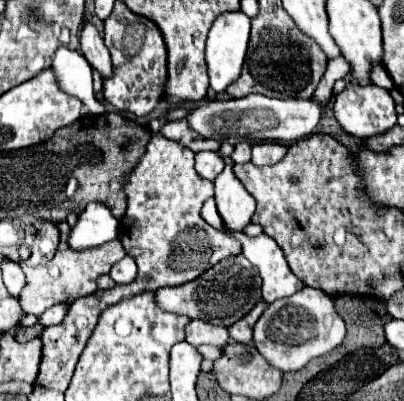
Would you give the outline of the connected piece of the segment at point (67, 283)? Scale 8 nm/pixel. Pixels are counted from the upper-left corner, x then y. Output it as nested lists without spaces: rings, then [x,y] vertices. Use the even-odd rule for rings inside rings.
[[[62,221],[62,223],[58,223],[58,229],[60,229],[60,245],[58,245],[58,251],[56,251],[52,263],[44,265],[44,267],[20,265],[24,275],[26,275],[26,285],[24,285],[18,301],[20,301],[20,307],[24,309],[24,313],[28,313],[28,315],[40,317],[48,307],[52,307],[56,303],[76,301],[78,297],[94,293],[98,289],[96,287],[96,277],[102,275],[102,273],[108,273],[110,267],[126,255],[124,249],[122,249],[122,243],[118,239],[114,239],[106,245],[100,245],[100,247],[90,247],[90,249],[76,251],[68,245],[70,227]]]

